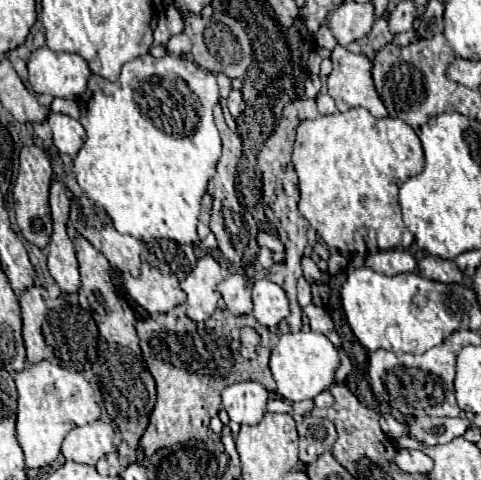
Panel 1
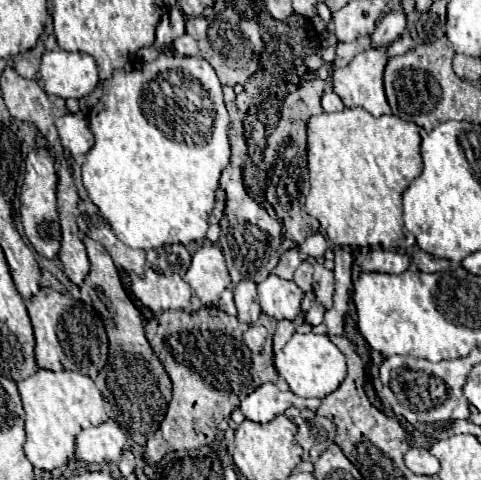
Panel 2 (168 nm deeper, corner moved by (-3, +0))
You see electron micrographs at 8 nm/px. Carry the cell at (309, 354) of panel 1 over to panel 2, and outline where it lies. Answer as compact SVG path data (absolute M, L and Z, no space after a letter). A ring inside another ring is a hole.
M294 333L292 339L276 353L274 365L278 373L286 379L292 393L298 397L318 397L324 399L340 387L346 377L346 361L340 349L328 339L328 335L314 333Z

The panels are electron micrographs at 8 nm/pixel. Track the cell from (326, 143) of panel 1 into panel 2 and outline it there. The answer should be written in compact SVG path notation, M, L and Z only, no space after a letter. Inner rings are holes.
M362 107L320 113L308 121L308 215L316 217L328 241L351 247L356 261L373 248L409 248L416 244L402 221L402 193L422 173L418 125L396 115L374 117Z

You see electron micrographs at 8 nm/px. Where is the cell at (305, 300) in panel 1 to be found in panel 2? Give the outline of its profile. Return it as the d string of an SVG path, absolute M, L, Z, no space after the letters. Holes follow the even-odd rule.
M308 259L302 261L300 267L294 271L294 281L296 285L300 285L300 289L304 289L304 293L312 291L312 273L314 273L314 267Z

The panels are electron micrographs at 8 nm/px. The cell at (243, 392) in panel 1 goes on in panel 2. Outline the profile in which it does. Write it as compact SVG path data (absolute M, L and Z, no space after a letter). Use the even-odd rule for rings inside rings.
M264 383L240 403L240 409L250 421L268 423L292 407L294 399L296 395L292 391L280 391L274 383Z

